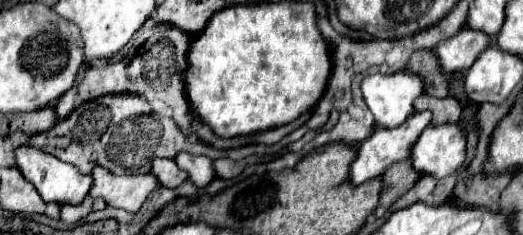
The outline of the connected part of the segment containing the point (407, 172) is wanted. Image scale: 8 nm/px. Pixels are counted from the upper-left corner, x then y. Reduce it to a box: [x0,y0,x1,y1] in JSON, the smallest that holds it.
[375,159,421,219]

